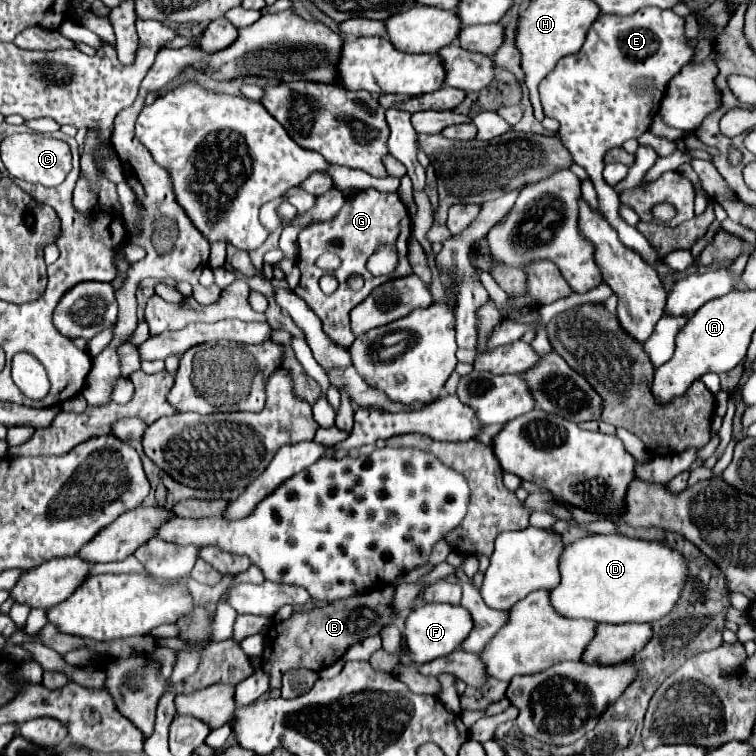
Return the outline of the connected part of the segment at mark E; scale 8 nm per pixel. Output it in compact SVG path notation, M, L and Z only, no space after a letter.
M642 8L630 16L616 16L616 14L604 14L594 20L592 28L586 34L584 46L570 56L564 56L558 60L556 68L540 82L540 100L544 106L544 114L550 118L556 118L560 122L560 140L572 154L572 160L582 166L598 194L598 212L612 224L612 228L618 232L620 240L636 250L650 266L656 268L658 276L664 280L672 272L670 268L658 264L660 256L658 252L648 244L648 240L634 228L624 222L620 216L620 200L618 194L606 180L602 178L604 170L604 156L610 148L622 146L630 138L638 138L642 132L646 132L652 124L652 118L660 110L662 96L666 92L668 82L682 70L692 60L694 50L686 46L684 38L684 18L676 16L672 10L662 10L662 8Z

